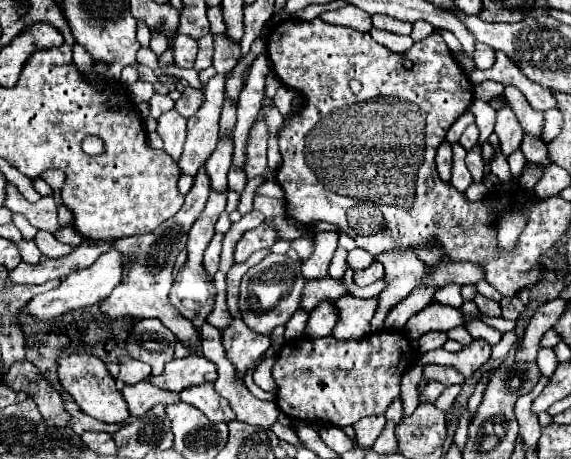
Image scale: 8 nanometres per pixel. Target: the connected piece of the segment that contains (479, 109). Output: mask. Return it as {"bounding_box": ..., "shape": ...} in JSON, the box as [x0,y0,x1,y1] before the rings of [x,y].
{"bounding_box":[469,99,495,145],"shape":[[[475,99],[469,107],[469,111],[475,115],[475,123],[479,127],[479,141],[477,145],[483,145],[487,137],[493,133],[493,121],[495,121],[495,109],[481,99]]]}

